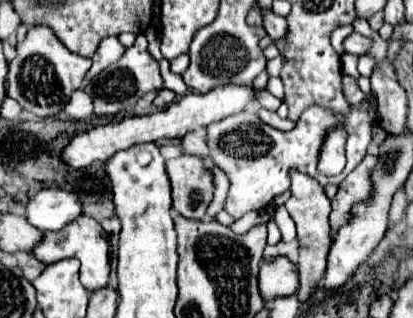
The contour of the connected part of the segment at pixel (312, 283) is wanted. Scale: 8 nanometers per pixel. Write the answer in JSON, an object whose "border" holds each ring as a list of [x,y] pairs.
{"border":[[[290,172],[292,178],[292,196],[286,202],[286,208],[290,212],[290,216],[296,222],[296,230],[298,230],[298,244],[300,244],[300,258],[298,258],[298,268],[300,268],[300,288],[298,288],[298,298],[302,302],[308,300],[310,292],[318,286],[318,280],[326,268],[326,256],[328,250],[332,246],[332,236],[330,236],[330,200],[324,194],[324,188],[308,174]]]}

